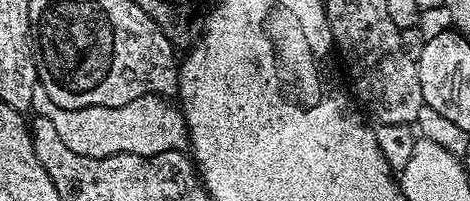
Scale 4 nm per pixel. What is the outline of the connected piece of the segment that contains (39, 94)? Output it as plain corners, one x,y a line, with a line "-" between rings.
39,88
34,91
33,109
38,110
41,117
52,120
52,124
56,124
56,132
60,132
60,140
64,140
72,152
80,152
80,156
107,158
117,154
135,154
151,158
154,154
169,150
185,151
188,146
188,131
182,111
177,105
169,106
166,102
169,101
165,97
145,94
123,106
65,110

